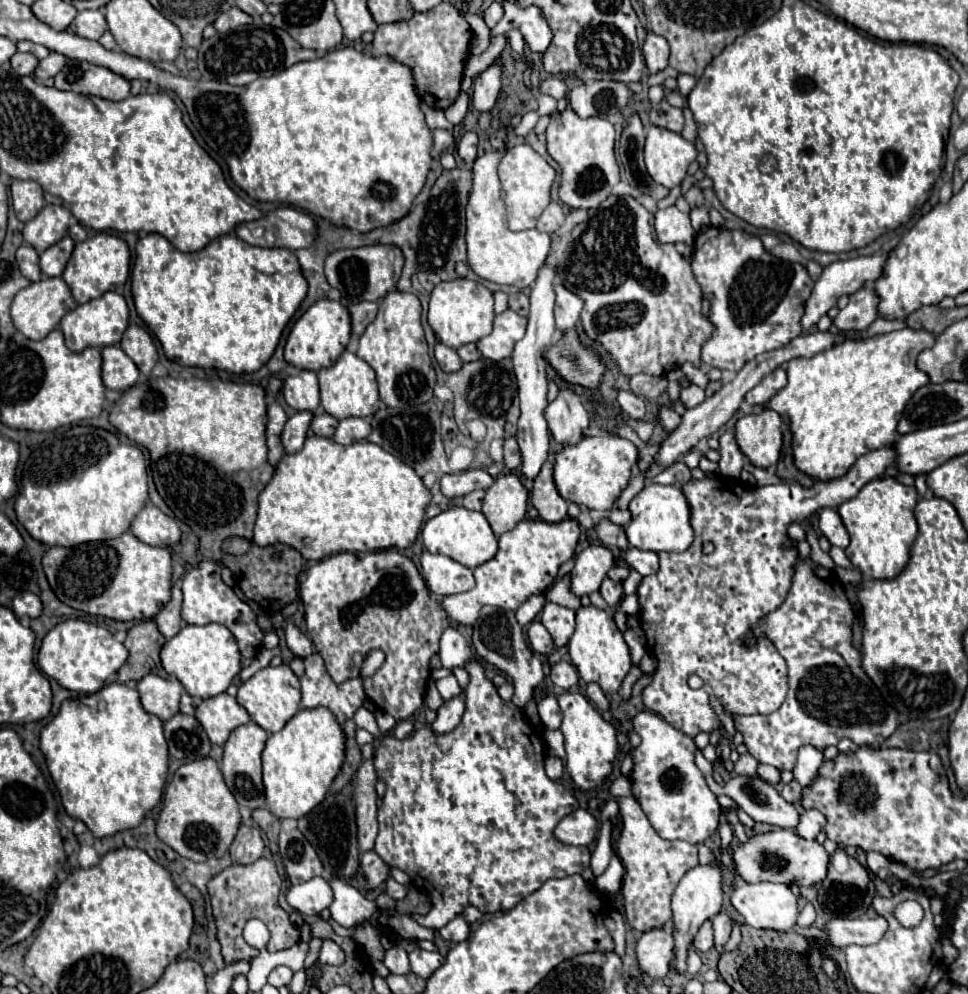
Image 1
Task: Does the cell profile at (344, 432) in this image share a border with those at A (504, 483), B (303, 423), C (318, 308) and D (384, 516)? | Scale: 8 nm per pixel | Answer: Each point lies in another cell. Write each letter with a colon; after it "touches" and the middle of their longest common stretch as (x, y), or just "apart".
A: apart
B: apart
C: apart
D: touches (347, 445)

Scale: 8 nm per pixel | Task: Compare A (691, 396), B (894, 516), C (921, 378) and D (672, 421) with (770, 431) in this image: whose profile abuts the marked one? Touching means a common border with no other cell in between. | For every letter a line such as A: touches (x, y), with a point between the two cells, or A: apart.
A: apart
B: apart
C: touches (774, 410)
D: apart

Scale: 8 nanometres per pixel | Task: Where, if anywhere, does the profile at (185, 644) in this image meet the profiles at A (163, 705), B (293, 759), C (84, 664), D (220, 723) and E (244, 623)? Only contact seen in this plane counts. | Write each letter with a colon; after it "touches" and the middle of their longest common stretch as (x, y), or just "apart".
A: touches (178, 681)
B: apart
C: apart
D: touches (212, 696)
E: touches (222, 625)

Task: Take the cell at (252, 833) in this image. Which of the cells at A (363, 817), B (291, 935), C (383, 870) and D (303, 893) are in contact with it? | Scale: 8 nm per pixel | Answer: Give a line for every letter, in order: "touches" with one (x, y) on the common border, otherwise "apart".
A: apart
B: touches (249, 863)
C: apart
D: apart

